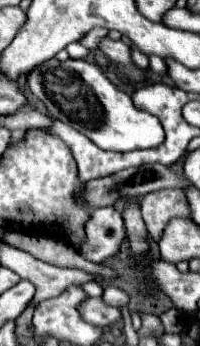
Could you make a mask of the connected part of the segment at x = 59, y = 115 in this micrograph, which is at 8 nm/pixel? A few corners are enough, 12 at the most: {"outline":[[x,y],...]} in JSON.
{"outline":[[85,59],[27,77],[59,119],[109,151],[165,141],[155,115]]}

